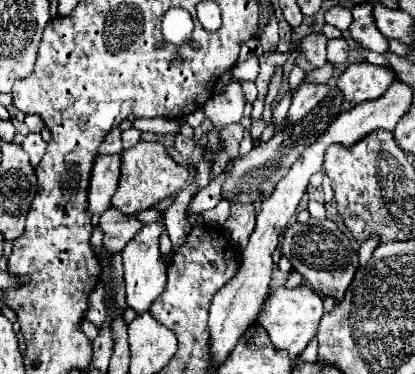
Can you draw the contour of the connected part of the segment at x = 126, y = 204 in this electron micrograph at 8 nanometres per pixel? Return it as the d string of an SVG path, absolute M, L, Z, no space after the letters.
M139 141L135 147L121 151L121 177L111 203L125 215L133 215L141 209L149 209L157 201L179 191L185 185L187 177L189 177L189 171L177 165L161 143Z

